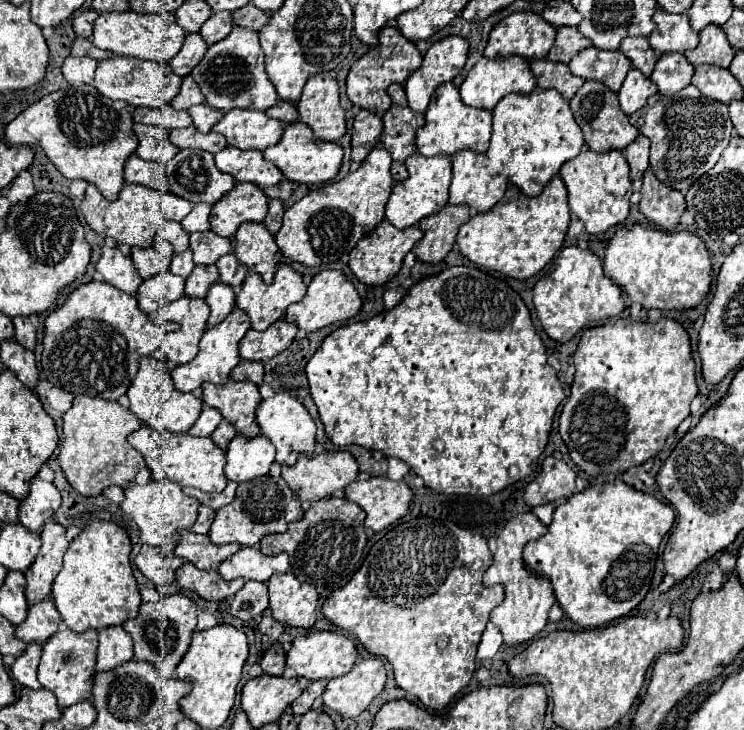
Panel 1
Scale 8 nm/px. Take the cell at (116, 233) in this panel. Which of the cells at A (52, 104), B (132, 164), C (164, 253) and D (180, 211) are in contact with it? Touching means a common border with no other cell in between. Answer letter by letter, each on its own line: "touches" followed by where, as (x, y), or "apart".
A: touches (103, 195)
B: touches (145, 186)
C: touches (148, 246)
D: touches (160, 209)

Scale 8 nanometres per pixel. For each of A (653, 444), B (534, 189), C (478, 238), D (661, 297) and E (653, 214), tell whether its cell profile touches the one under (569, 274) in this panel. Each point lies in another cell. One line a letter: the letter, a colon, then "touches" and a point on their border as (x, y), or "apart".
A: touches (602, 322)
B: apart
C: touches (556, 254)
D: touches (610, 278)
E: apart

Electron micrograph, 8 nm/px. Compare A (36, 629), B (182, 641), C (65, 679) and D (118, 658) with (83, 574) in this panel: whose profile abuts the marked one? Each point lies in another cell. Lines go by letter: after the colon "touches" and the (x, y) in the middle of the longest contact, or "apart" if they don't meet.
A: touches (57, 610)
B: touches (134, 616)
C: touches (79, 632)
D: touches (109, 627)

